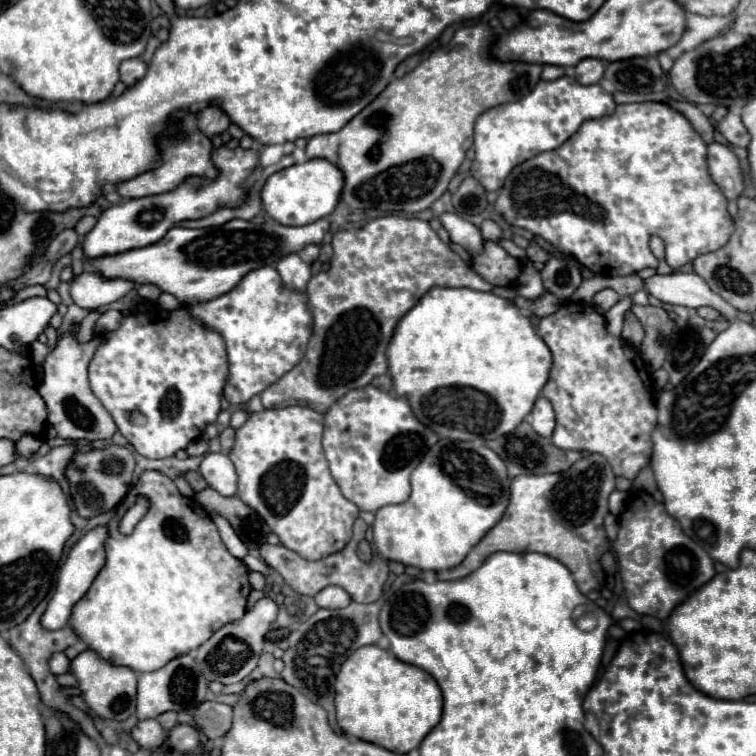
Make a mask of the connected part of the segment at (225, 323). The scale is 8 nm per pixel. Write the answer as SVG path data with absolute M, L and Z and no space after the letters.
M273 267L251 271L233 291L193 305L191 315L205 327L221 333L227 343L229 379L223 395L233 405L247 403L303 359L309 323L313 323L305 307L305 293L287 289Z

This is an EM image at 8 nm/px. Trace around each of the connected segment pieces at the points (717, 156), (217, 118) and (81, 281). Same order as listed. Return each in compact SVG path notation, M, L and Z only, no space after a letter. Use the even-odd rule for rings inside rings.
M721 143L707 145L707 169L711 181L721 189L725 189L727 199L737 199L743 191L743 177L739 169L739 161L733 151Z
M207 107L205 111L201 111L197 115L197 127L207 137L221 135L229 125L231 125L229 117L221 109L217 109L217 107Z
M83 271L71 281L71 299L83 309L99 309L125 297L135 283L129 279L107 279L97 271Z

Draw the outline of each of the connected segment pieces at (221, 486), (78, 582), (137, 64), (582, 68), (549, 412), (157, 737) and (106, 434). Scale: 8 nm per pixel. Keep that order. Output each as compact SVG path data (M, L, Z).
M207 453L201 461L199 473L217 493L231 497L237 493L237 473L225 453Z
M95 527L91 529L67 555L61 571L59 571L59 579L57 579L57 589L41 617L41 627L55 631L55 629L63 629L69 623L69 615L73 605L85 595L85 591L91 587L93 579L97 577L97 571L101 571L101 563L105 563L105 551L103 551L103 541L105 541L105 527Z
M127 59L121 63L121 69L119 69L121 81L127 87L131 87L135 81L139 81L145 75L145 71L147 71L147 65L141 59Z
M583 59L577 67L575 67L575 79L579 83L599 83L601 77L603 77L603 71L605 71L605 65L601 59Z
M539 397L531 409L529 415L529 423L533 425L533 429L541 435L541 437L551 437L553 429L555 429L555 413L551 403L545 397Z
M157 719L139 721L133 727L131 735L137 741L137 745L143 747L143 749L155 749L155 747L159 747L165 741L165 731L163 731L163 727L159 725Z
M73 333L59 337L55 351L49 351L43 365L43 381L37 387L37 393L47 405L47 421L57 429L63 439L103 439L109 441L117 431L113 417L105 411L103 403L93 395L87 381L87 365L93 359L93 351L101 345L103 339L95 337L89 343L79 343Z

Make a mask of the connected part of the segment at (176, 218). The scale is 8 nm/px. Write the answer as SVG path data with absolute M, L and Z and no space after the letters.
M221 147L213 153L213 163L219 169L219 177L215 181L205 179L187 179L175 191L163 195L151 195L141 199L127 199L119 205L111 205L97 217L97 225L85 235L83 253L87 259L99 259L105 255L125 253L129 249L141 249L157 243L169 227L185 219L201 219L213 213L221 203L229 207L237 207L241 199L245 199L245 179L257 165L257 153L251 149L227 149Z

